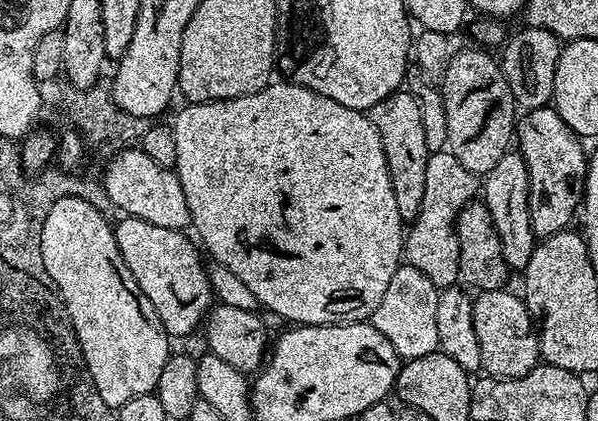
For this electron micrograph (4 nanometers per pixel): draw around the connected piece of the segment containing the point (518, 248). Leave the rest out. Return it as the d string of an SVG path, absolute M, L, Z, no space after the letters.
M518 152L504 154L502 160L498 160L498 164L494 164L494 168L483 175L482 201L486 208L490 208L490 216L494 219L494 228L502 244L502 256L509 271L523 272L526 264L530 264L532 249L538 239L530 224L530 176Z

